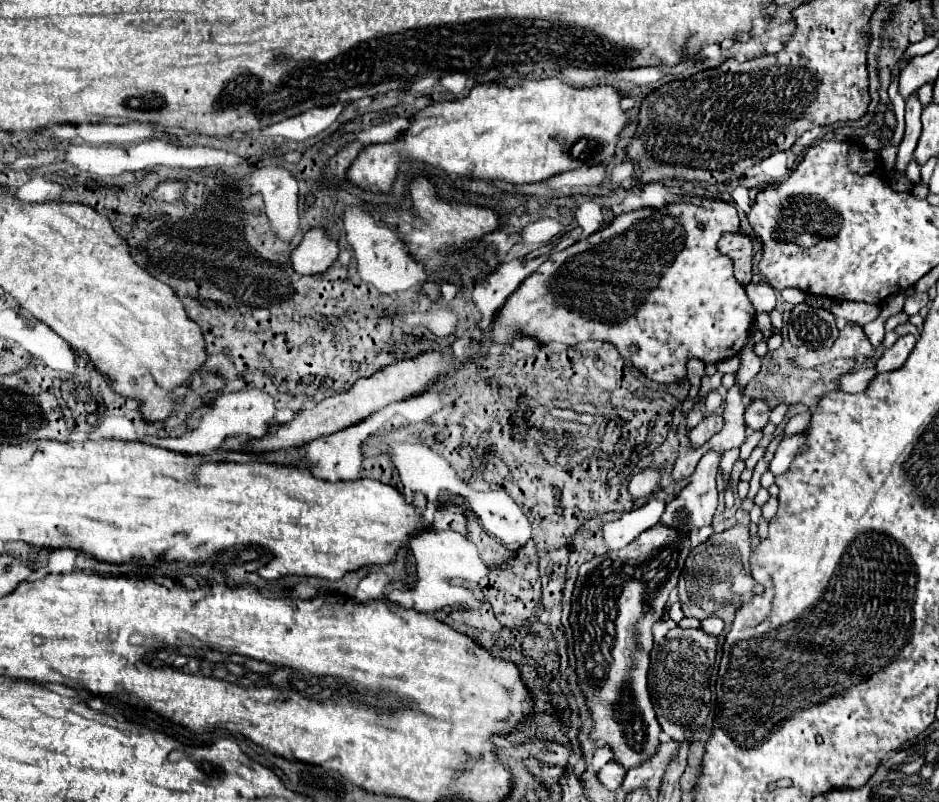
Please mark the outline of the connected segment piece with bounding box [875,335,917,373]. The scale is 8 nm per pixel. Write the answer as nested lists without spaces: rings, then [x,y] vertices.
[[[903,335],[903,337],[899,337],[893,347],[885,349],[885,353],[883,353],[883,357],[877,361],[875,369],[877,369],[879,373],[881,373],[881,371],[895,371],[895,369],[899,369],[899,367],[907,361],[907,357],[909,357],[909,353],[913,351],[915,343],[917,343],[917,337],[915,337],[915,335]]]

